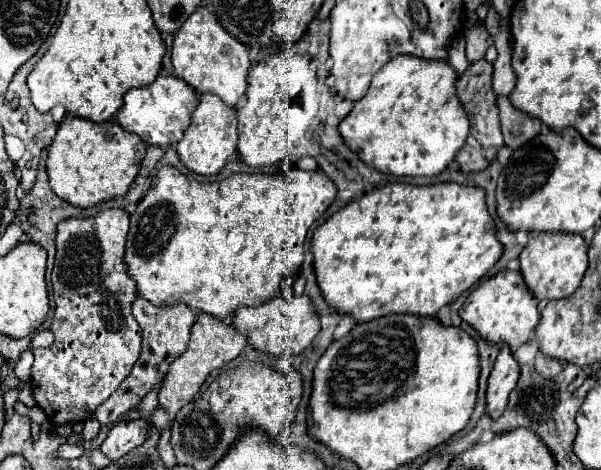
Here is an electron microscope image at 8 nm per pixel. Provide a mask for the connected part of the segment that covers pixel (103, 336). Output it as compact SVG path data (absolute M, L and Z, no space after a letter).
M113 207L113 209L105 209L93 217L69 217L63 219L57 227L57 257L55 257L55 267L53 267L53 275L51 275L51 285L53 285L53 297L55 297L55 315L53 315L53 323L51 323L51 333L55 337L53 345L47 349L33 349L35 355L35 363L31 369L31 387L33 387L33 397L37 401L37 405L45 411L47 419L53 425L65 425L65 423L77 423L77 421L85 421L93 415L93 411L97 409L97 405L101 405L121 383L123 379L131 373L133 363L139 357L141 351L141 329L135 321L135 317L131 315L131 303L137 297L137 283L135 279L131 279L129 271L127 271L127 263L125 263L125 237L129 231L129 213L121 207Z

